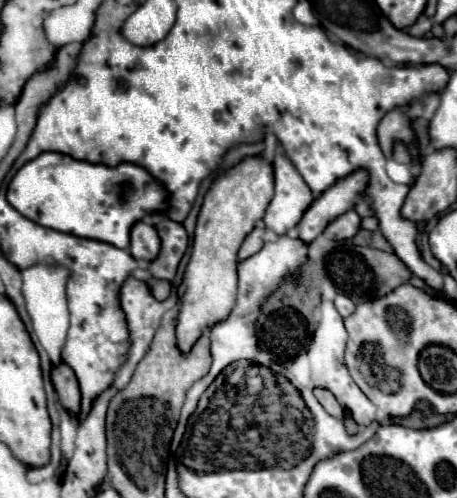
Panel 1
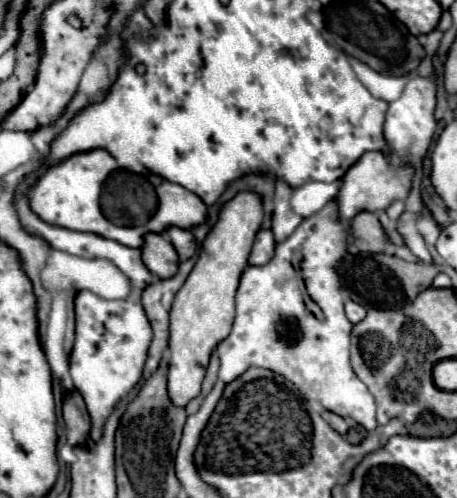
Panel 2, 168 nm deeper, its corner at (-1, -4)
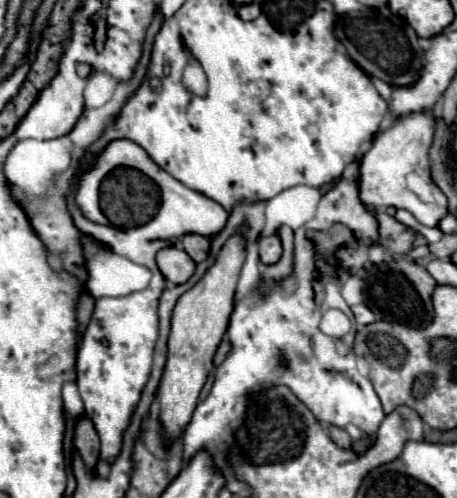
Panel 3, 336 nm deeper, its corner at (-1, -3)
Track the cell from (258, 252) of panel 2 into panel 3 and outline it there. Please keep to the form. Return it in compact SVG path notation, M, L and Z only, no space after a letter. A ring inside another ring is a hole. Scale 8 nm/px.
M277 234L267 236L267 238L259 238L259 256L263 264L275 264L281 258L281 240Z

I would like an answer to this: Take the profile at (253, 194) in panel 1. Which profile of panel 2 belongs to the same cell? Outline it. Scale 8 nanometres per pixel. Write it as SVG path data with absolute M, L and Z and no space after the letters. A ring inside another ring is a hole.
M239 191L233 199L229 199L221 207L219 219L215 221L215 225L203 239L199 259L197 259L193 271L189 273L187 281L175 295L173 309L171 309L171 335L169 335L171 361L169 361L169 375L167 375L169 397L175 405L185 407L193 397L197 397L201 393L201 381L205 377L209 355L217 347L217 343L223 341L231 331L231 325L235 319L235 293L239 287L239 277L241 277L243 269L247 267L247 257L251 251L255 233L261 229L261 221L263 221L263 197L259 193Z

